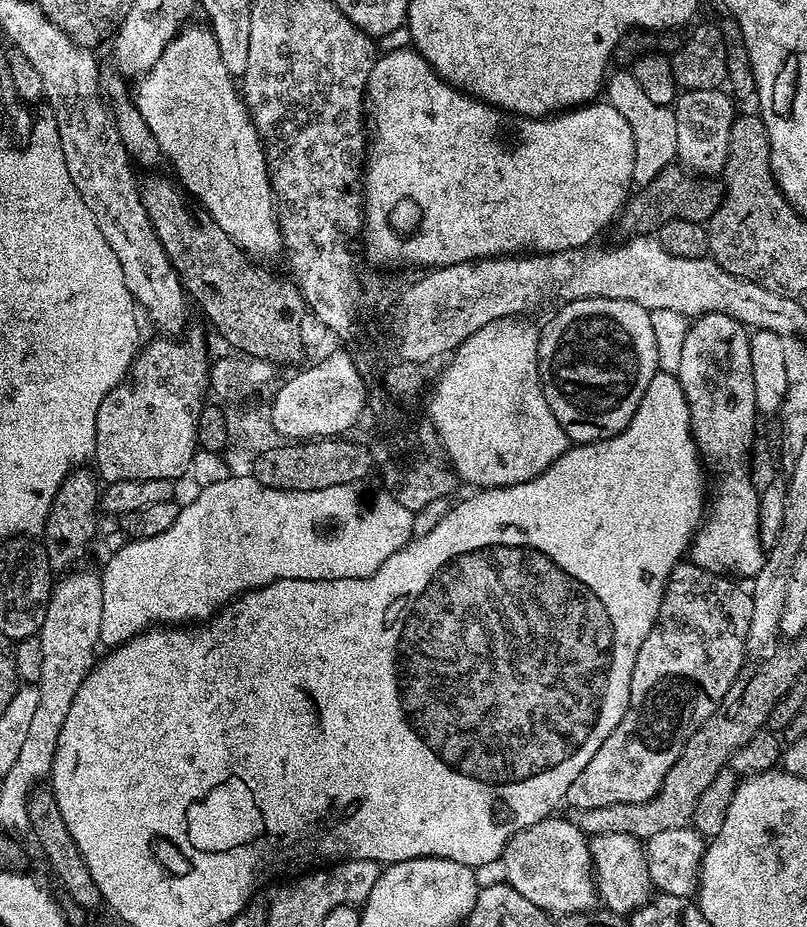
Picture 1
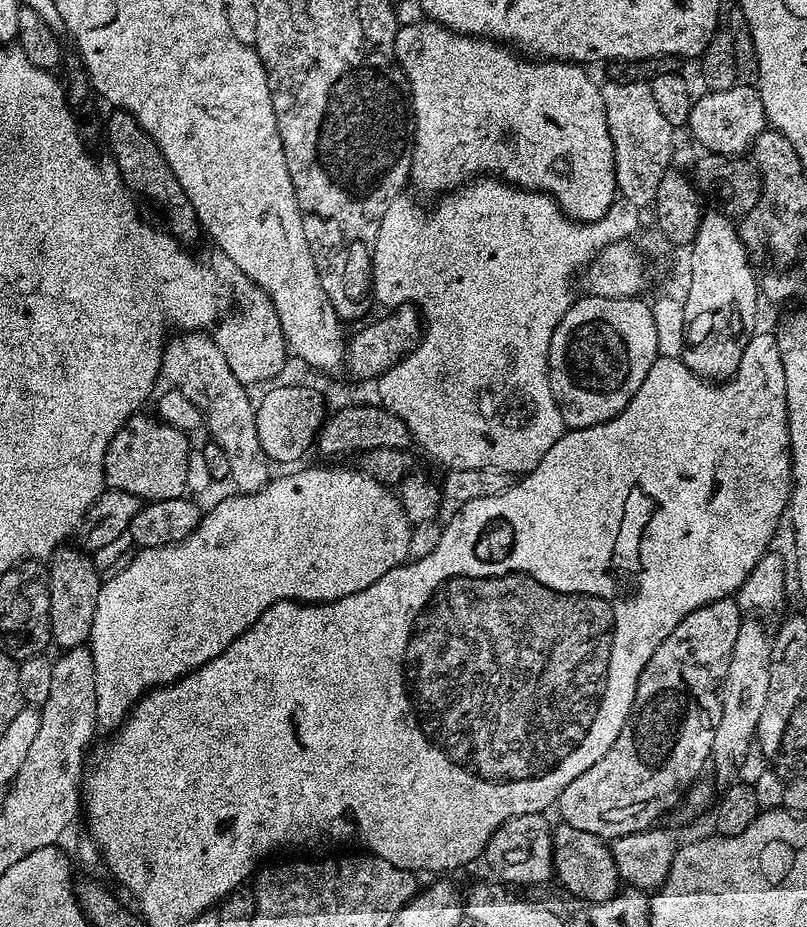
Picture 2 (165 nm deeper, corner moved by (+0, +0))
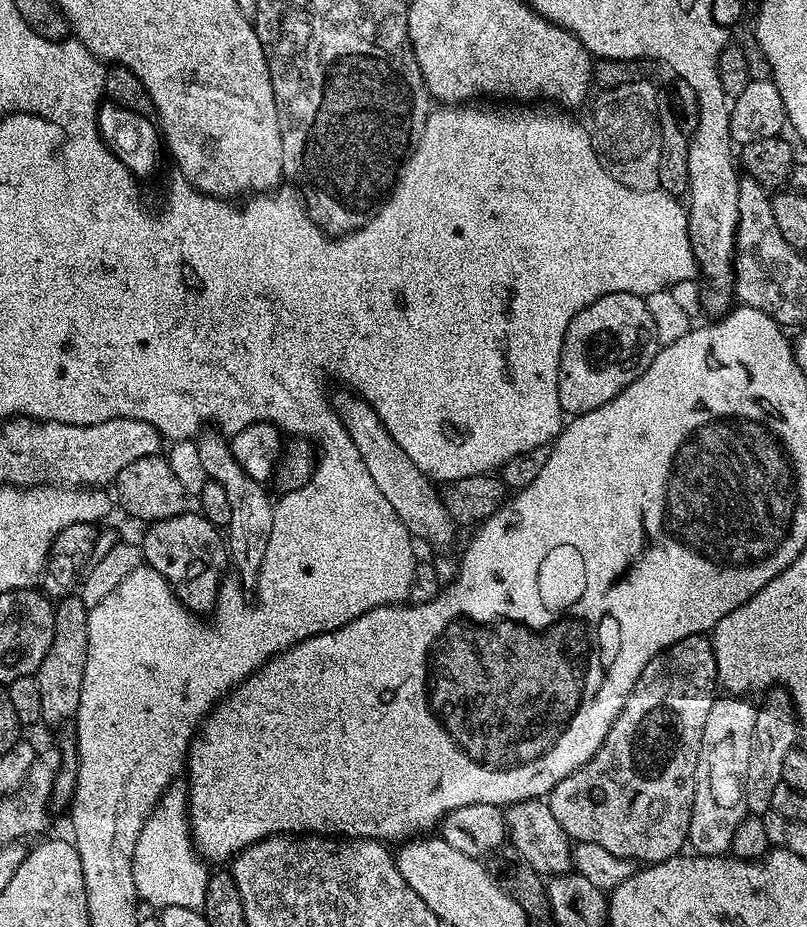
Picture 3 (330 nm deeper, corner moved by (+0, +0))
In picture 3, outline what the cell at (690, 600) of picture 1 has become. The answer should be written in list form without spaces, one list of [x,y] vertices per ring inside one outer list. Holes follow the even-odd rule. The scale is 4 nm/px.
[[[707,635],[687,636],[674,642],[666,652],[659,652],[646,666],[646,670],[642,670],[634,690],[630,690],[630,694],[618,714],[614,726],[610,726],[610,734],[606,734],[606,738],[600,749],[594,754],[594,758],[590,758],[582,767],[574,770],[574,774],[562,778],[562,782],[558,782],[558,786],[554,786],[554,790],[548,793],[546,803],[550,806],[554,818],[558,818],[558,826],[562,826],[562,830],[566,830],[566,834],[573,841],[581,844],[594,842],[594,846],[602,846],[606,850],[610,850],[610,854],[618,854],[622,858],[637,861],[644,866],[660,864],[672,856],[681,855],[683,848],[680,847],[688,844],[690,814],[694,806],[694,786],[698,770],[698,750],[702,750],[702,730],[706,730],[706,717],[710,715],[710,706],[717,696],[716,659],[712,641]]]

